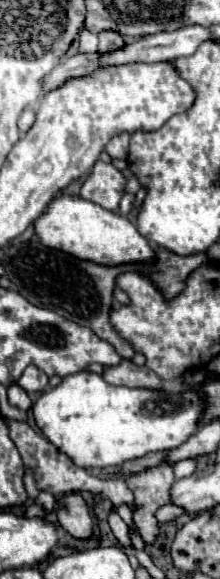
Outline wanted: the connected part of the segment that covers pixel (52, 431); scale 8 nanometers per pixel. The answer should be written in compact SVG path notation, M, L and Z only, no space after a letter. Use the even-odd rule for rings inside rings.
M80 371L62 379L60 385L44 391L32 407L38 429L44 437L66 453L74 465L82 469L92 467L112 467L122 465L128 459L144 457L152 451L180 447L192 433L198 431L198 423L204 409L204 397L196 391L168 393L168 391L148 391L148 389L130 389L116 387L106 383L100 375L92 371Z

